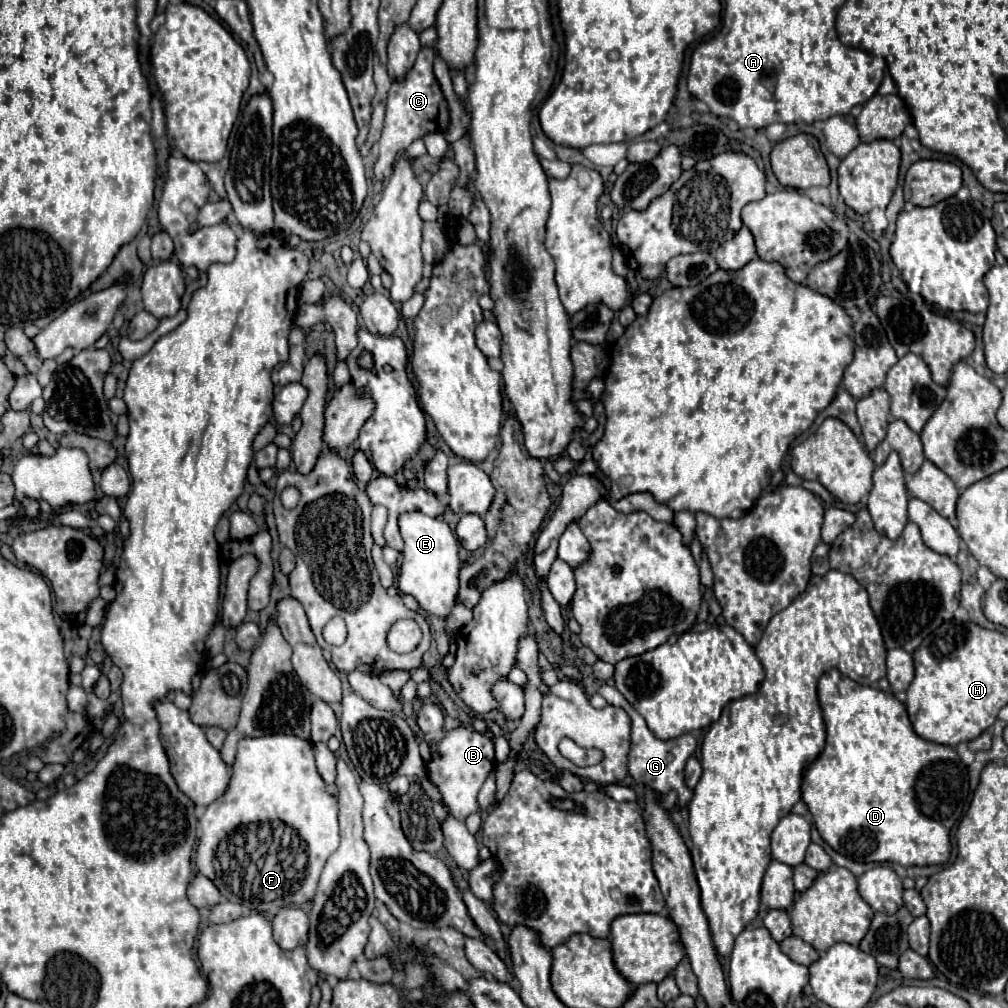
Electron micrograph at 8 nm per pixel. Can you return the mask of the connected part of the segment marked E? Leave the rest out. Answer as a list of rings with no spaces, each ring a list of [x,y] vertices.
[[[420,511],[400,515],[398,525],[404,539],[404,563],[400,569],[398,589],[412,595],[428,615],[446,621],[458,601],[458,573],[462,565],[458,557],[458,541],[442,519],[432,519]]]

